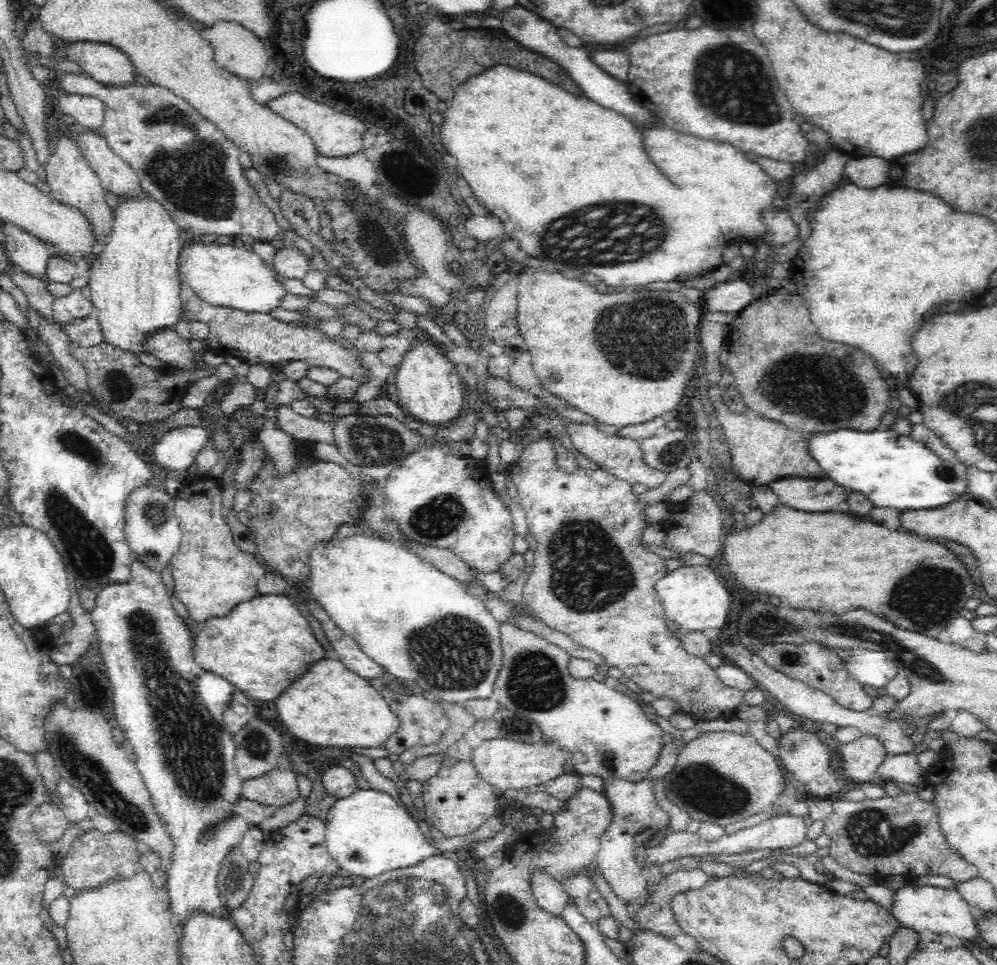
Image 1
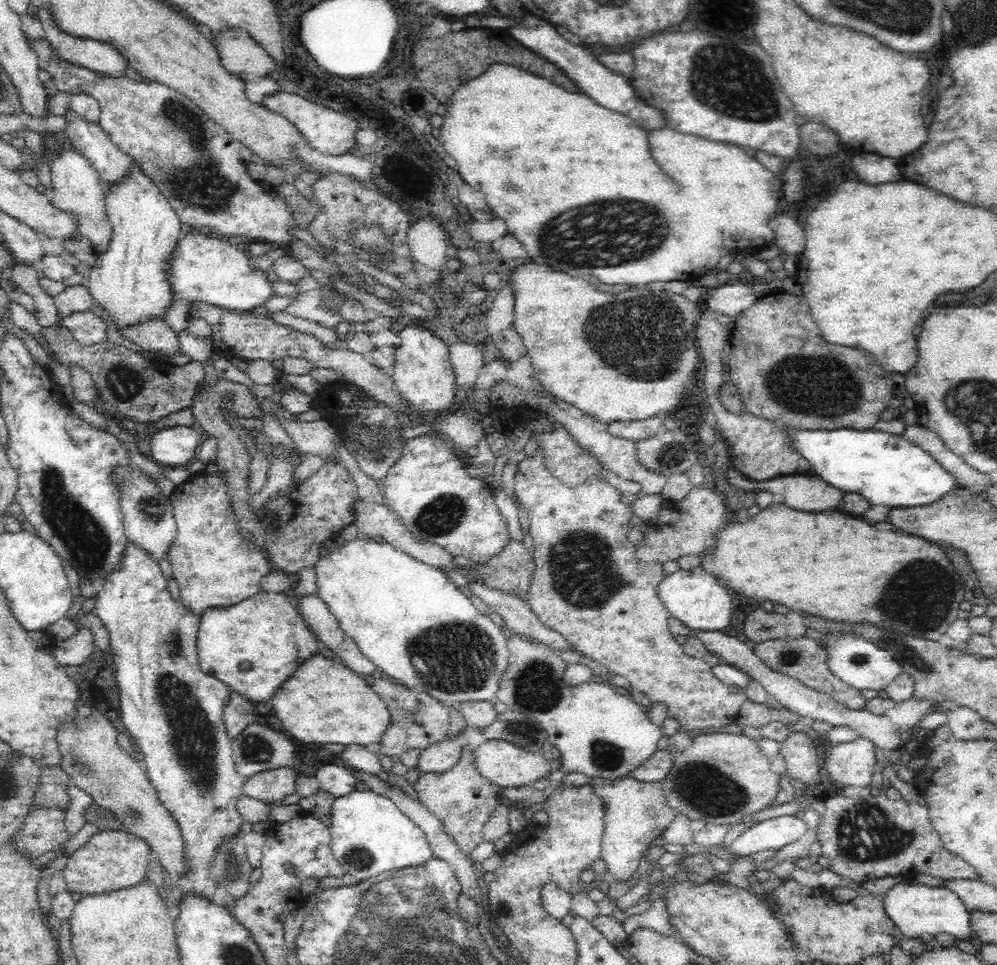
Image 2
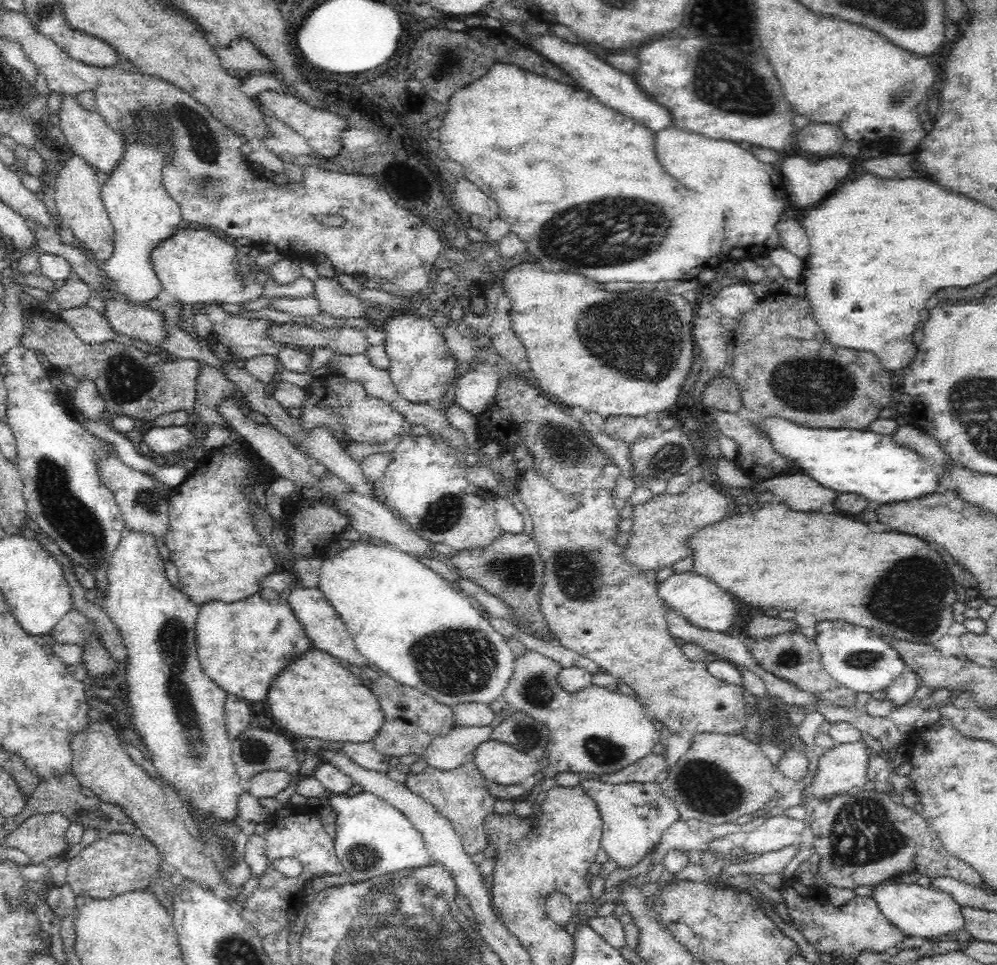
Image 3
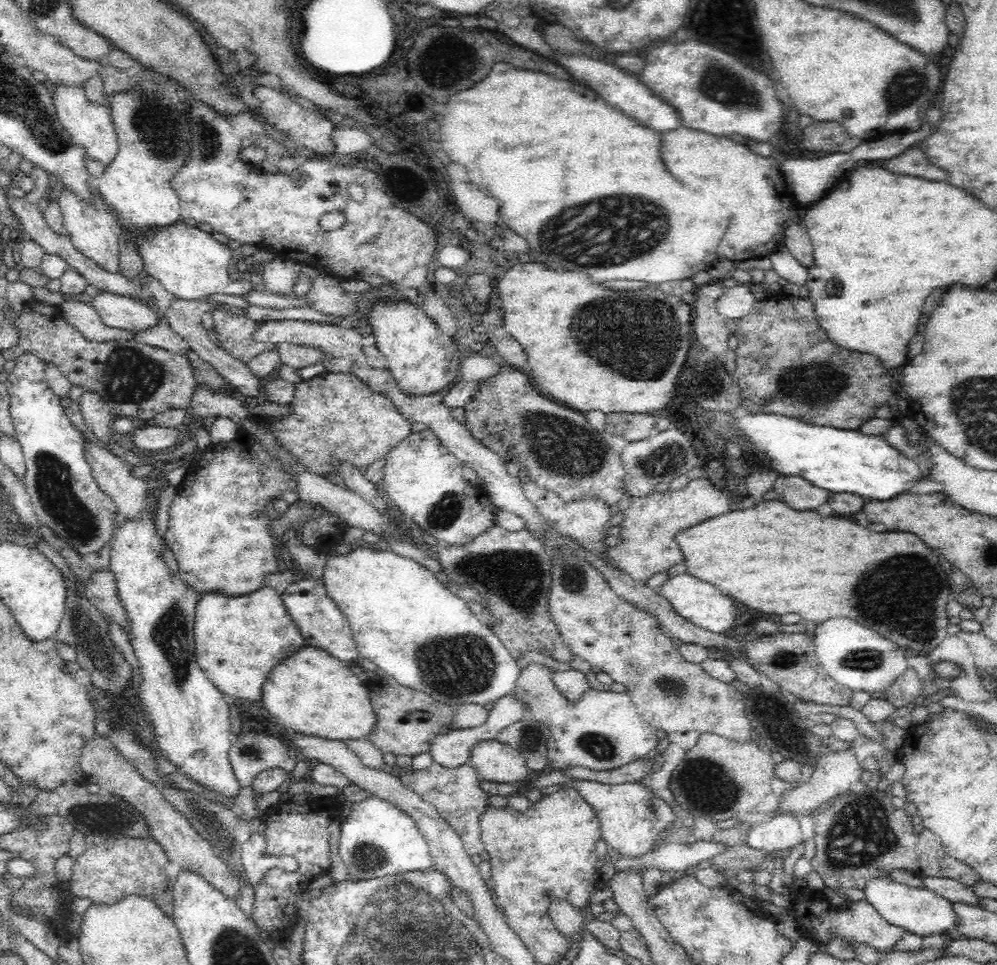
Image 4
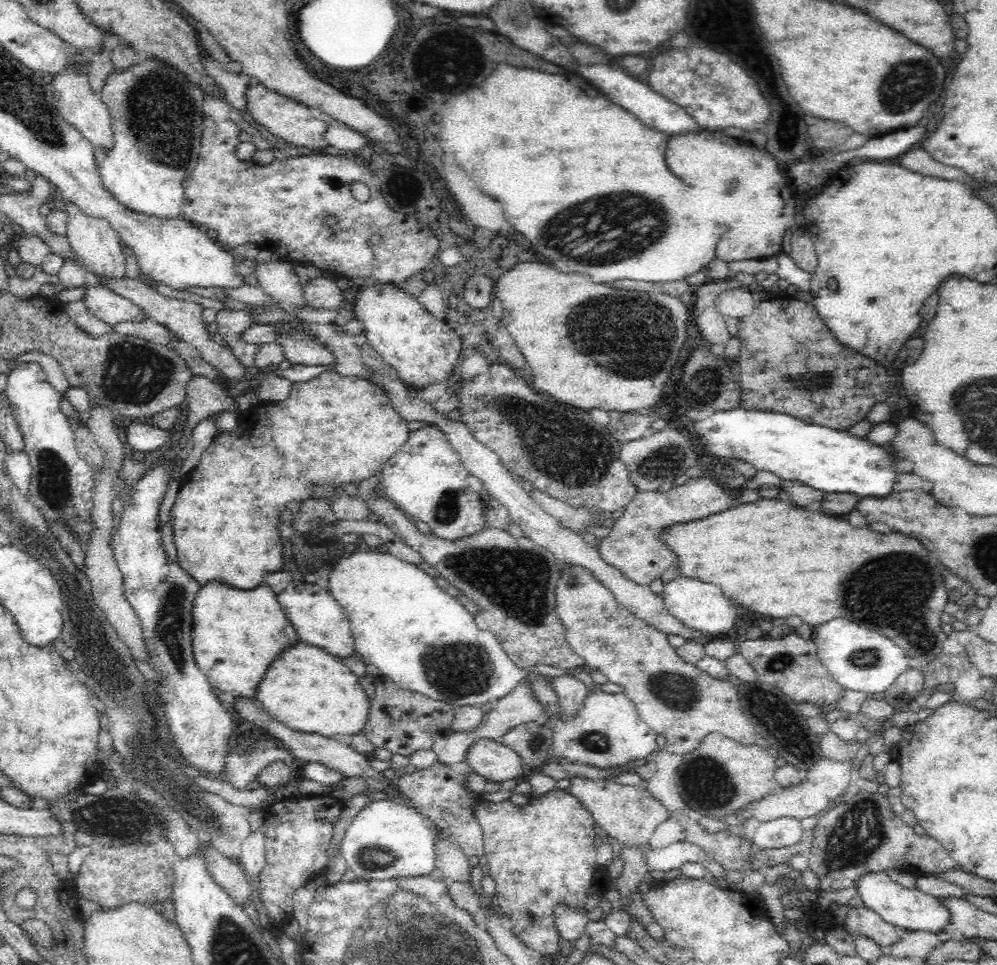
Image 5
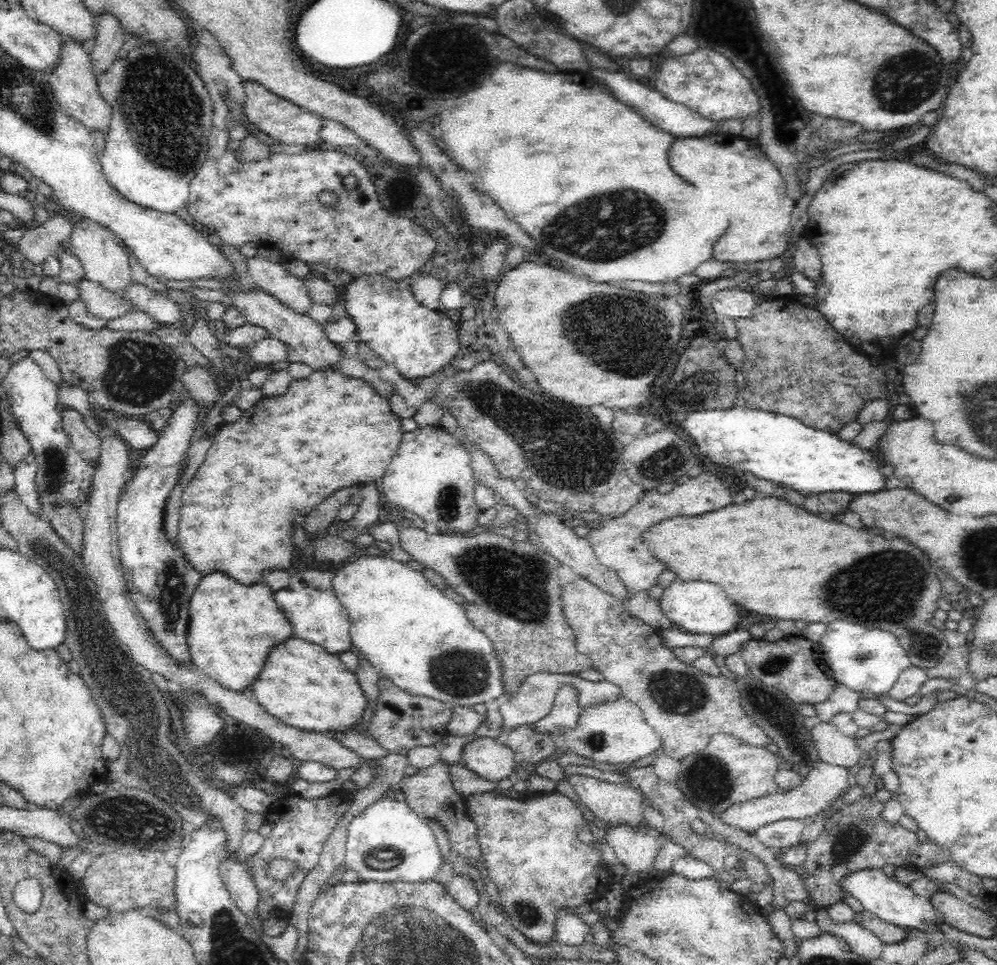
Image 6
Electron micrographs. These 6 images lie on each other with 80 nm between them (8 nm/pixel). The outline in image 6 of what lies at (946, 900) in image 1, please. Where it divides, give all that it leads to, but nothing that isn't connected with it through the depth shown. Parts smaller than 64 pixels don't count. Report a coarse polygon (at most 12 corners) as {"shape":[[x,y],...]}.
{"shape":[[858,870],[842,881],[864,911],[896,927],[939,925],[930,898],[888,878]]}

